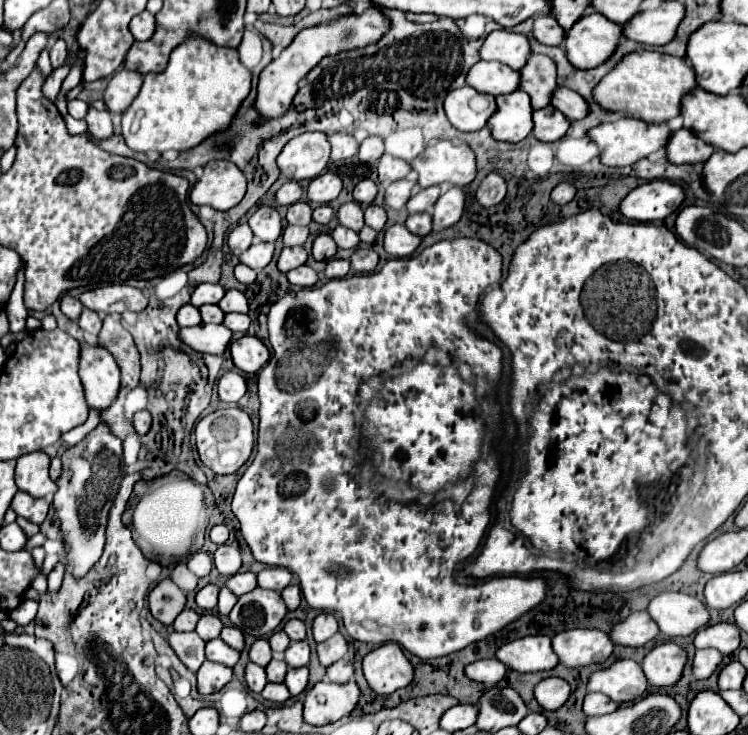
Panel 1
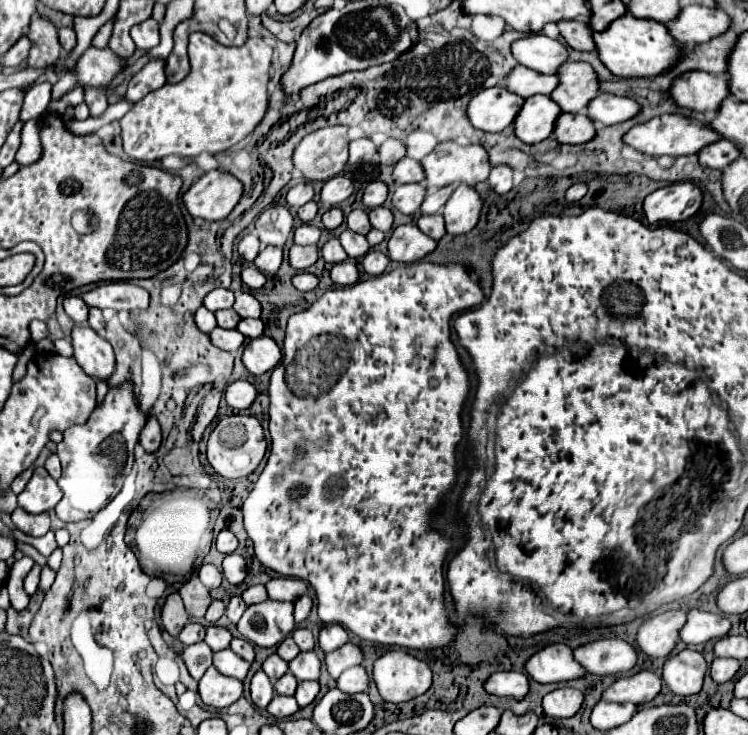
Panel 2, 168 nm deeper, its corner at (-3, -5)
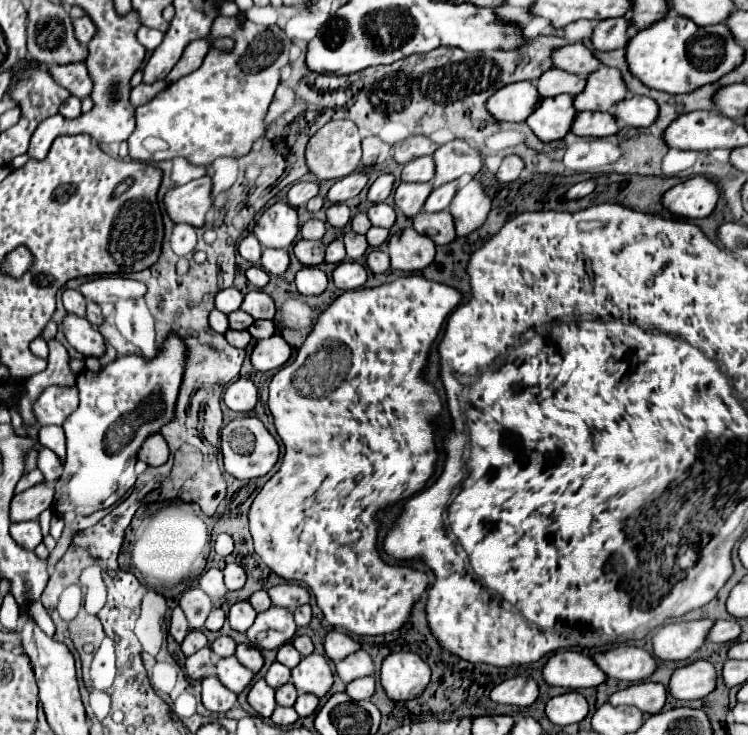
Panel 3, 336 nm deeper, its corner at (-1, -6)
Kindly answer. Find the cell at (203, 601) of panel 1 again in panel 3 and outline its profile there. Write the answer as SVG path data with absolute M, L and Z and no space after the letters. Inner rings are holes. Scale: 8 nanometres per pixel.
M214 608L212 612L210 612L210 616L208 616L208 620L206 620L206 628L208 630L220 630L222 626L224 626L224 612L220 610L220 608Z

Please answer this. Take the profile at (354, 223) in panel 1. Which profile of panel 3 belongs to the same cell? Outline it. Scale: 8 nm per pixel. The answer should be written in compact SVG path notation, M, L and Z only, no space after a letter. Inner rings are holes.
M356 214L356 216L352 218L352 222L350 222L350 224L352 224L352 230L354 230L354 232L358 232L358 234L366 234L366 232L368 232L368 228L372 226L366 214Z

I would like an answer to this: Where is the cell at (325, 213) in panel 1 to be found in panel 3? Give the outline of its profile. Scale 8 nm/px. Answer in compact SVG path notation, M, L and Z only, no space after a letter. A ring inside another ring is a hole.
M334 204L326 210L326 216L328 216L328 224L336 228L344 228L350 220L350 208L346 204Z

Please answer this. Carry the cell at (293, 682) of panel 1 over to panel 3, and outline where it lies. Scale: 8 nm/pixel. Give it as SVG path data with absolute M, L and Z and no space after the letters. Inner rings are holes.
M300 694L298 700L296 700L296 704L294 704L294 710L298 712L300 718L306 718L306 716L310 716L318 708L318 704L320 704L318 698L314 698L310 694Z

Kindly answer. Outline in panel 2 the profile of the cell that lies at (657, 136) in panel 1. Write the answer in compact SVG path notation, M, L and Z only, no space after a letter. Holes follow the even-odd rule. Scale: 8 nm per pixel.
M660 115L654 117L646 123L638 123L634 127L630 127L622 141L624 145L630 145L632 149L640 151L646 157L662 157L662 155L670 155L670 157L680 157L680 155L690 155L690 153L698 153L702 147L706 147L708 143L718 141L720 135L716 135L712 129L708 129L706 125L692 125L688 123L682 115Z

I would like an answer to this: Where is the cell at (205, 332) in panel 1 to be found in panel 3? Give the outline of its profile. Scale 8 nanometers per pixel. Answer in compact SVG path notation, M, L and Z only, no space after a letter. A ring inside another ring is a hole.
M228 330L228 332L226 332L226 340L228 340L232 346L236 346L236 348L246 348L246 346L250 344L252 336L250 336L248 330Z

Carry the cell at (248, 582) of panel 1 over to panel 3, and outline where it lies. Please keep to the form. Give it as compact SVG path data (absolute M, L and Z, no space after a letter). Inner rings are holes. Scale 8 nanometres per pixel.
M266 590L254 592L254 594L250 596L250 604L254 606L254 610L256 610L256 612L264 612L264 610L268 610L268 608L272 606L270 596L268 596L268 592L266 592Z

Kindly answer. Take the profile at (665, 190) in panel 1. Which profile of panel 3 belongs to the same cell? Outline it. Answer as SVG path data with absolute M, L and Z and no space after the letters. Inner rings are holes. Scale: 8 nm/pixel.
M694 176L674 188L670 188L662 202L664 206L680 216L680 218L706 218L712 214L720 198L720 190L716 182L708 180L706 176Z

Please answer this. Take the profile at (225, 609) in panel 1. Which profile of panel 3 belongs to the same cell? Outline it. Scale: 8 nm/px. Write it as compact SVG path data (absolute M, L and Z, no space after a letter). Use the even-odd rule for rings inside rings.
M246 600L232 604L228 614L228 622L236 632L246 632L254 624L254 618L256 618L256 610Z

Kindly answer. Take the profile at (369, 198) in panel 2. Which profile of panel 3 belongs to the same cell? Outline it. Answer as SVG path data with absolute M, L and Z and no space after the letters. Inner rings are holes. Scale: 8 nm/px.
M382 174L380 178L374 180L374 184L368 190L368 200L370 202L384 202L394 188L394 176L392 174Z

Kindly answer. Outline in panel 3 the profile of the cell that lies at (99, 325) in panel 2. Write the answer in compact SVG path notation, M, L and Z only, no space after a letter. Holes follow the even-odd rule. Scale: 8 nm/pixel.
M88 302L88 310L86 310L86 318L92 326L100 326L102 324L102 312L100 312L100 306L94 304L94 302Z

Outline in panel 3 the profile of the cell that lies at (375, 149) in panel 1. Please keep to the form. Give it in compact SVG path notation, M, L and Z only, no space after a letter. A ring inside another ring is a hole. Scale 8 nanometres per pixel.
M410 136L394 146L394 160L398 164L408 164L414 158L434 154L436 148L438 148L438 144L434 140L430 140L428 136Z

